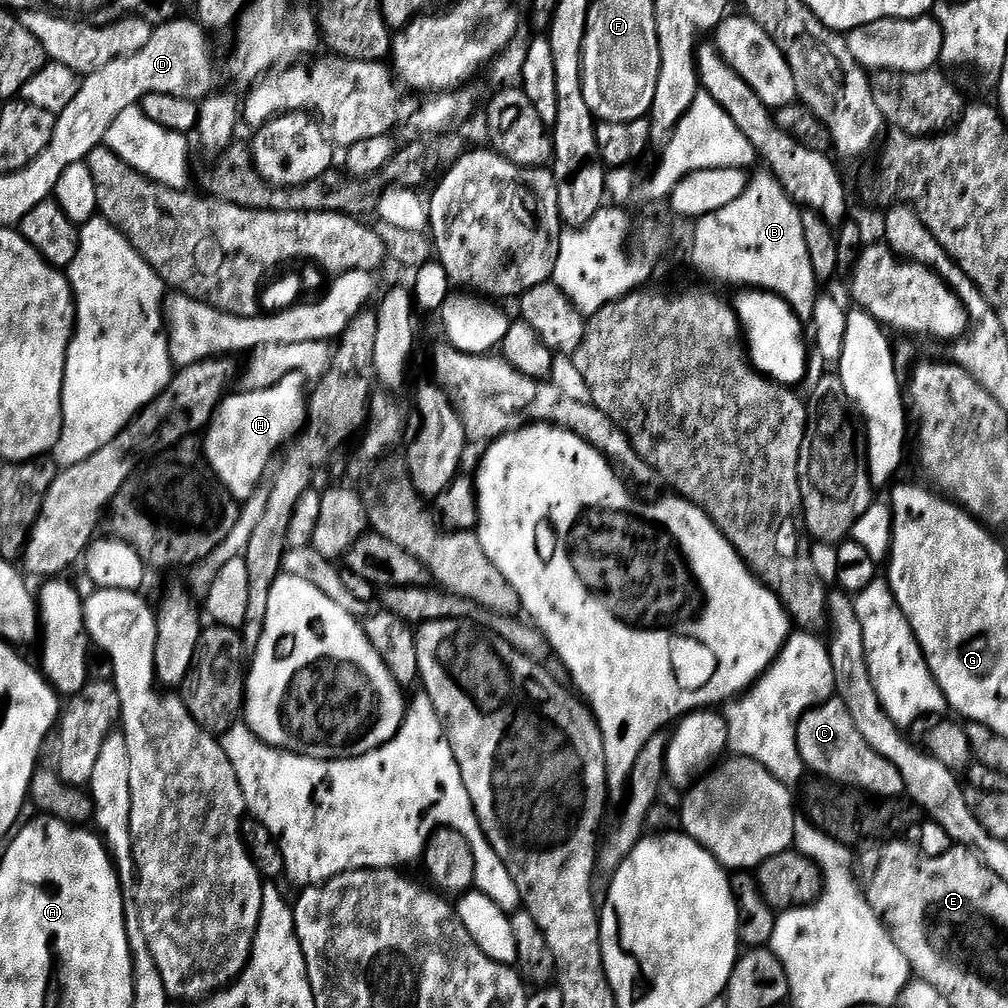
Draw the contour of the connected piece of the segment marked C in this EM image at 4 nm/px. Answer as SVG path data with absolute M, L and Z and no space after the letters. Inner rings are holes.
M839 698L819 704L804 713L796 727L796 745L805 769L817 772L825 781L842 784L850 788L881 798L900 798L905 795L905 784L894 763L872 750L854 726L846 706Z

